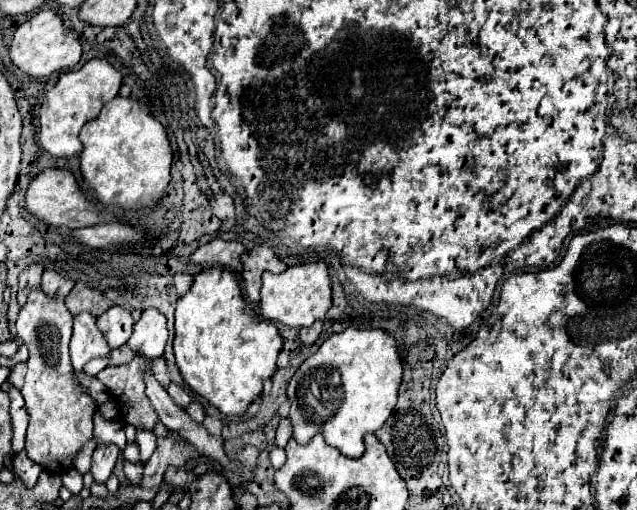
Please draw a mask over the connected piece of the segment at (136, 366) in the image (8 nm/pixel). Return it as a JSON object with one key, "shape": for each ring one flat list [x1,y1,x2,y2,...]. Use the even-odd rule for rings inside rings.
{"shape":[[136,355,130,363,124,363,118,367,106,367,96,375,96,379,102,381,110,391,110,395,118,401,124,423,152,429,158,417,144,393,146,385,142,375,146,367,148,367,148,361]]}

